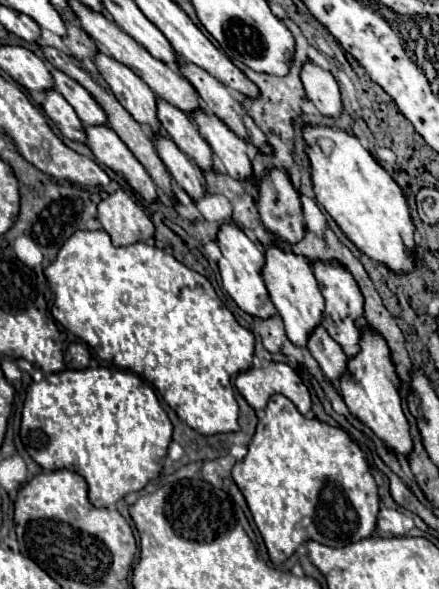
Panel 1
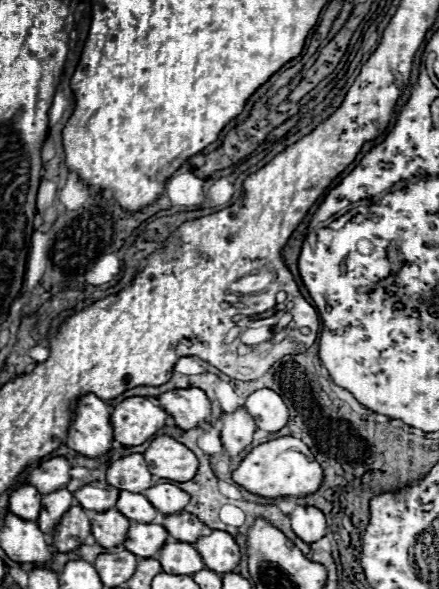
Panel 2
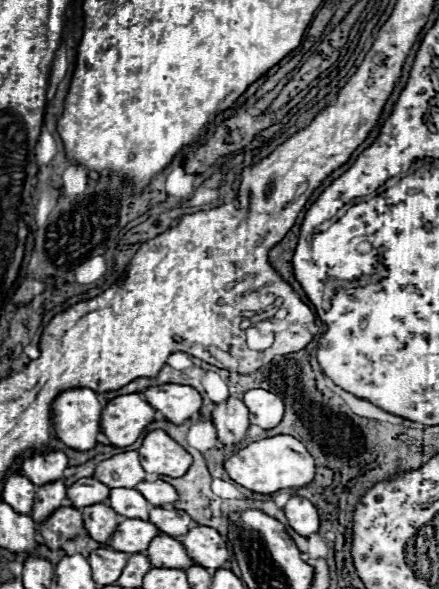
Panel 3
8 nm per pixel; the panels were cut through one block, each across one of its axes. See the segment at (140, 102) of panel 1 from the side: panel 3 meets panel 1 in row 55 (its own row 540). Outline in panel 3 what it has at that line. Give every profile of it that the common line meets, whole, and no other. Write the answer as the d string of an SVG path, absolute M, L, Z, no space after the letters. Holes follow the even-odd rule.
M106 504L84 506L80 508L80 512L84 518L84 528L88 536L100 544L104 544L104 540L108 540L112 532L116 532L116 524L120 522L120 516Z

